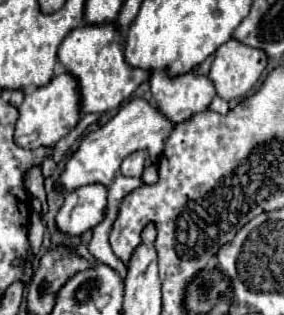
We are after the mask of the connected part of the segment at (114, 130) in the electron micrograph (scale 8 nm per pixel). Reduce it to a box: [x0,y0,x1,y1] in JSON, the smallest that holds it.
[58,98,174,190]

